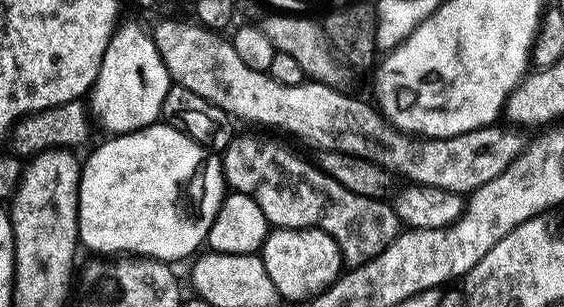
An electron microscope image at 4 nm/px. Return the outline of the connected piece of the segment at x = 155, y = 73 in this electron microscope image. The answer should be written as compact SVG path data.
M119 26L110 39L108 49L104 53L104 61L98 70L98 76L88 95L88 107L93 118L104 130L110 131L111 136L127 135L130 131L140 131L151 126L162 114L162 102L172 85L172 80L160 53L156 49L153 38L146 35L138 27Z

